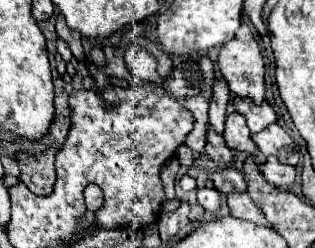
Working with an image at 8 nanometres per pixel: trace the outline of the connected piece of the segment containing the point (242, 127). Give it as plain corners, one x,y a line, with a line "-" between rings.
233,112
233,114
227,116
223,136
225,136
225,142
227,142
227,146
231,150
243,150
243,152
253,154
253,156
259,154
257,146
251,140
251,132
247,130
247,124
245,124
245,120
243,120
241,114

